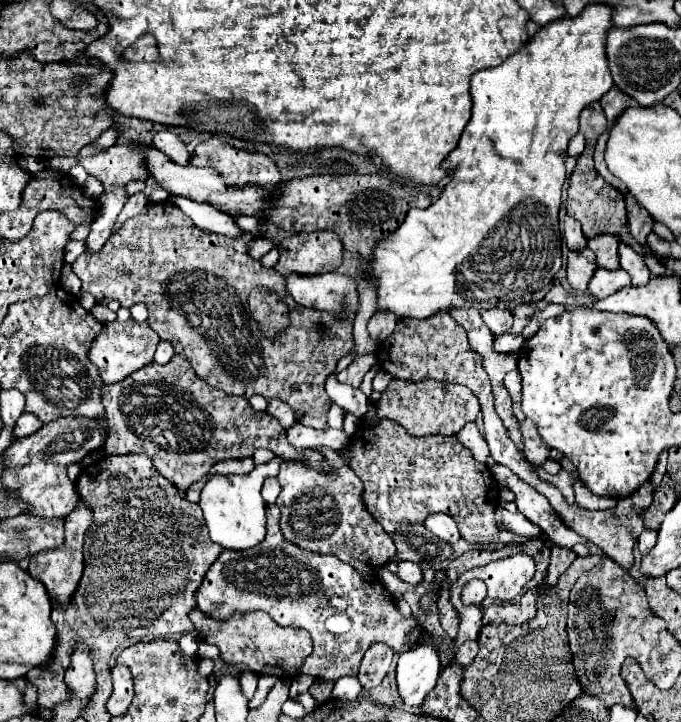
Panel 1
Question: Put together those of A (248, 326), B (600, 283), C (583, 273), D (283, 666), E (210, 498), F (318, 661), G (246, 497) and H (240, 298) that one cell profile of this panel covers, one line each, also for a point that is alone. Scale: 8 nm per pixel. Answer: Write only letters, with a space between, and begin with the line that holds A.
A H
B
C
D
E G
F

